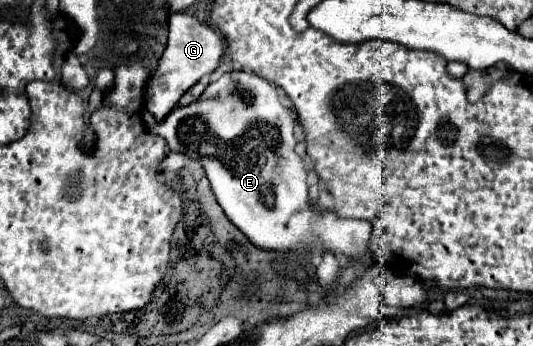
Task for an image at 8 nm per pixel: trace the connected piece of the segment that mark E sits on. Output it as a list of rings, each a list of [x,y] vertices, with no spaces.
[[[226,72],[218,80],[210,82],[202,96],[190,106],[178,106],[162,122],[156,122],[150,112],[142,116],[146,128],[152,134],[162,136],[170,150],[184,152],[192,160],[196,156],[210,180],[212,192],[230,218],[252,244],[264,250],[320,250],[320,252],[342,252],[350,260],[360,260],[370,248],[372,226],[364,220],[338,218],[334,212],[324,212],[320,208],[310,208],[306,190],[306,170],[304,160],[294,152],[294,120],[290,110],[280,102],[274,84],[268,80],[248,74],[248,72]]]

